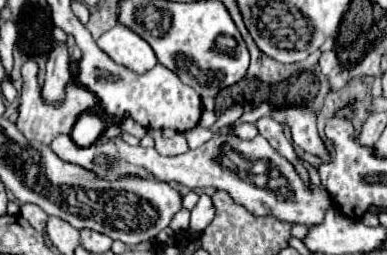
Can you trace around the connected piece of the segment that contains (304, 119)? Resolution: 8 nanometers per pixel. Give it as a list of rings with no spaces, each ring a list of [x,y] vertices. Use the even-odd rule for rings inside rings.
[[[257,106],[251,111],[245,111],[244,114],[237,122],[256,122],[261,116],[271,116],[271,118],[277,118],[277,122],[287,122],[289,128],[291,128],[291,136],[293,136],[293,142],[317,156],[321,162],[329,162],[331,160],[331,152],[329,148],[323,144],[319,132],[317,132],[317,126],[315,126],[315,114],[311,112],[309,106],[287,106],[287,108],[273,108],[273,106]]]

